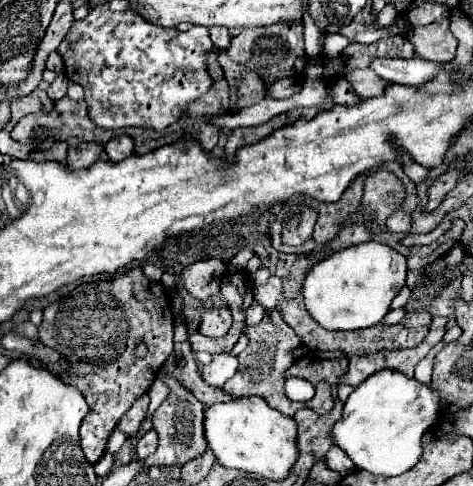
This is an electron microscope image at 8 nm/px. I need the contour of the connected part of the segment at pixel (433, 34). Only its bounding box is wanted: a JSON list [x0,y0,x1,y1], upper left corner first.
[405,20,457,64]

